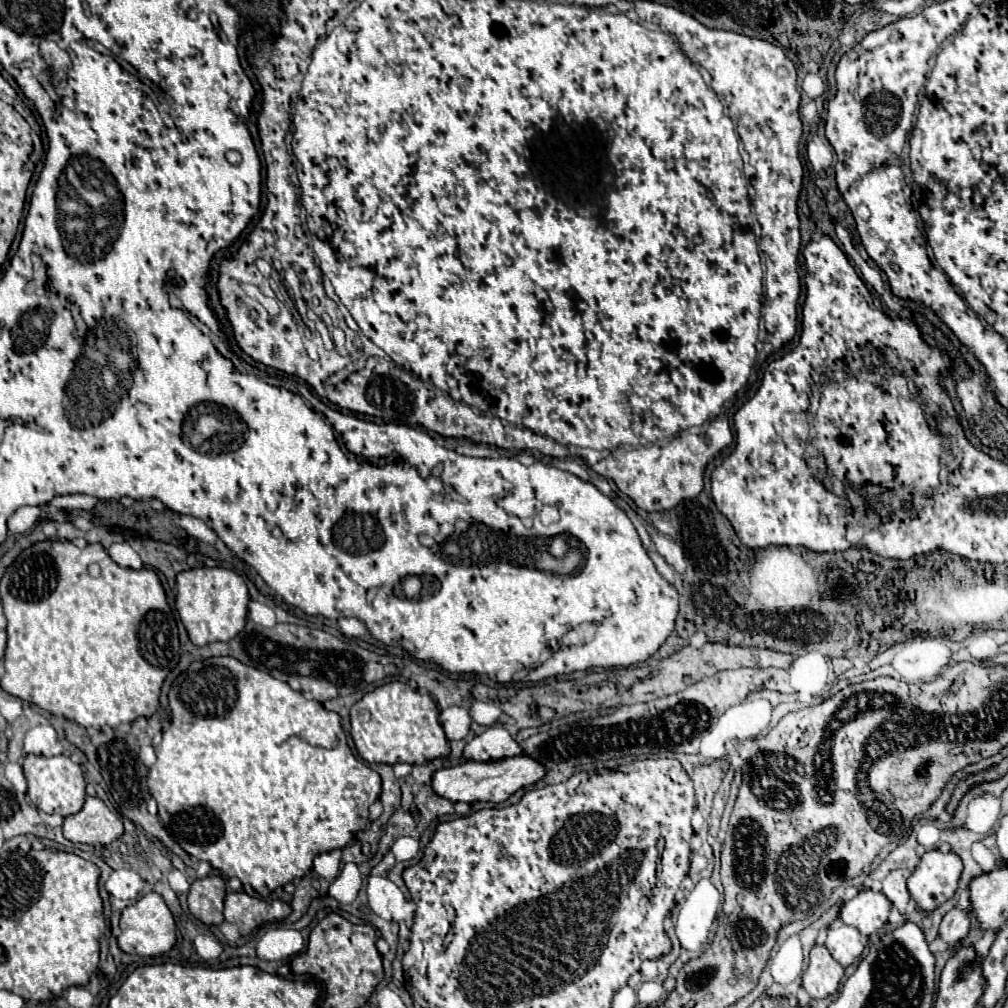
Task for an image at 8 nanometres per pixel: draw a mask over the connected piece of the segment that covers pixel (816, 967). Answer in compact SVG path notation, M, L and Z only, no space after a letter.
M816 945L810 953L810 965L802 975L802 987L812 999L826 999L838 991L844 977L842 965L838 965L824 945Z

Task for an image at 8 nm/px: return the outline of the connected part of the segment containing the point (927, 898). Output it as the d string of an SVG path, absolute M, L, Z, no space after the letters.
M938 849L928 851L906 887L910 897L916 901L916 907L924 913L932 913L944 901L952 899L958 887L958 877L962 873L962 861L952 851L942 853Z

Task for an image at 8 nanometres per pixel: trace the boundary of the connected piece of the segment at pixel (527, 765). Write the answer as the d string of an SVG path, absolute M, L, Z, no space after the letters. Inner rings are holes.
M518 755L512 759L502 759L502 761L488 761L488 763L476 763L476 761L466 761L456 767L440 769L432 775L432 789L438 793L438 797L444 797L452 803L464 801L464 803L474 803L474 801L490 801L490 803L502 803L506 801L512 793L516 793L522 787L534 785L544 777L544 765L534 761L528 755Z

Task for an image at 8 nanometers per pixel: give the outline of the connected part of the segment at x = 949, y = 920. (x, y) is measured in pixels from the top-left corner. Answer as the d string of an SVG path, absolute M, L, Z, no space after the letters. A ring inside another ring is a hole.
M952 909L950 913L944 915L944 919L942 919L942 923L940 923L940 929L938 929L938 937L940 937L948 947L954 949L954 947L958 947L960 941L968 935L970 923L972 923L970 911Z

